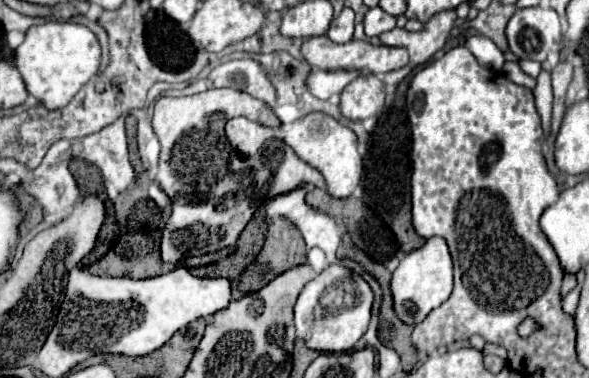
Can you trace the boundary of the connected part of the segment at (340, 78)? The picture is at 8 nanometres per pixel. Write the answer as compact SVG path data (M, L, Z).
M315 68L307 78L307 86L309 86L311 94L315 94L321 100L327 100L333 94L341 94L343 88L347 86L347 82L351 82L353 78L357 78L361 74L363 74L363 70L321 70L321 68Z

